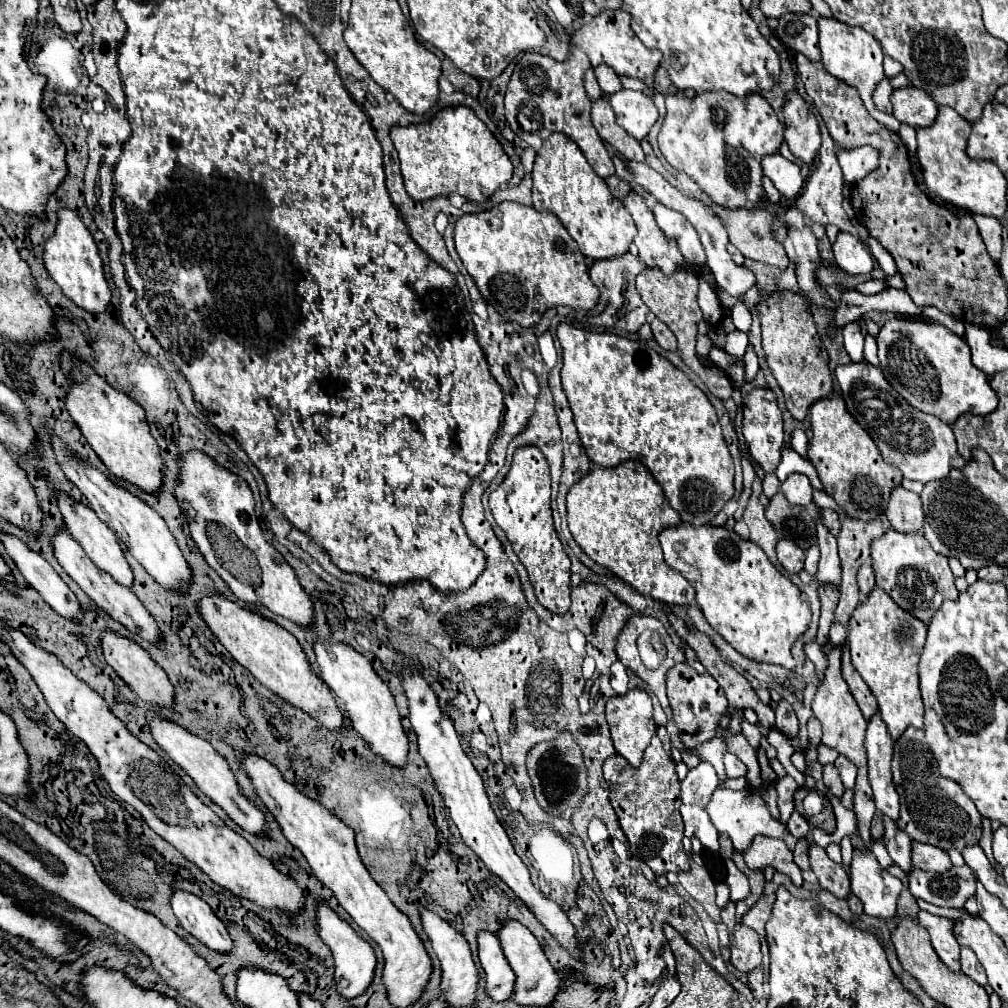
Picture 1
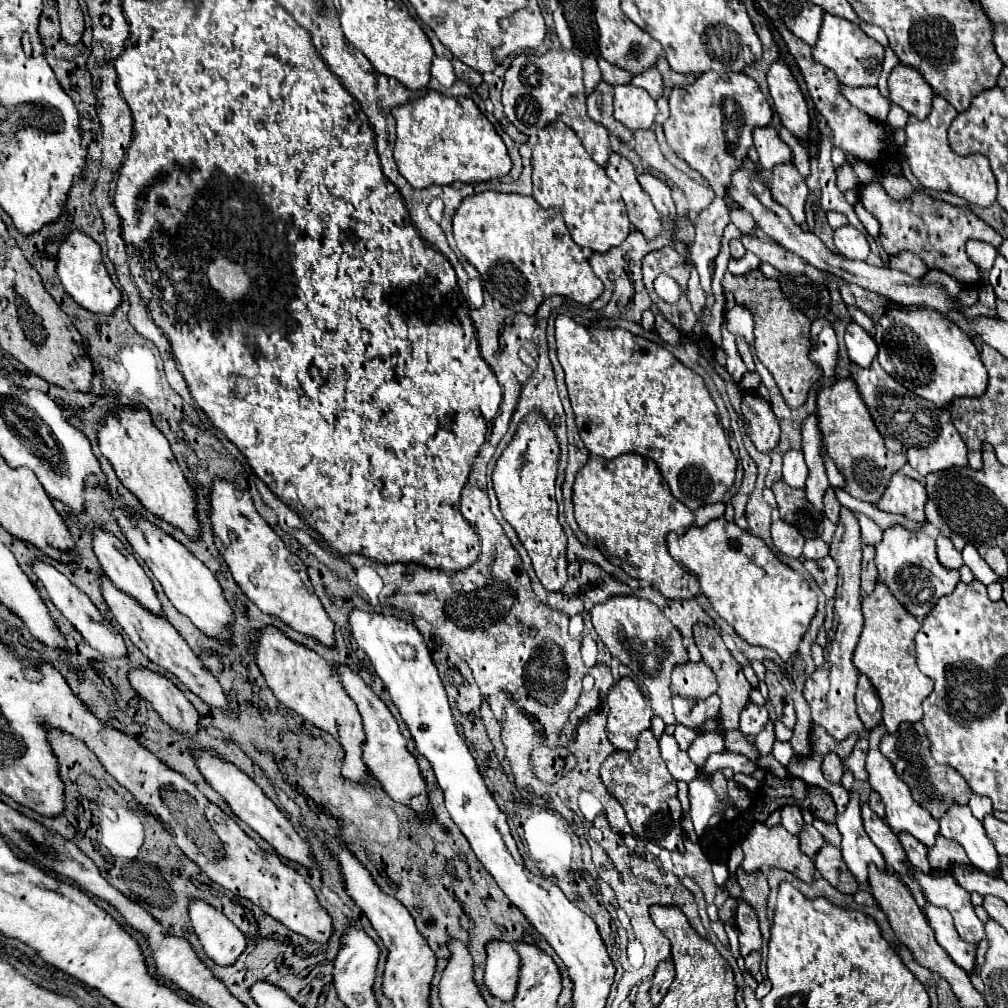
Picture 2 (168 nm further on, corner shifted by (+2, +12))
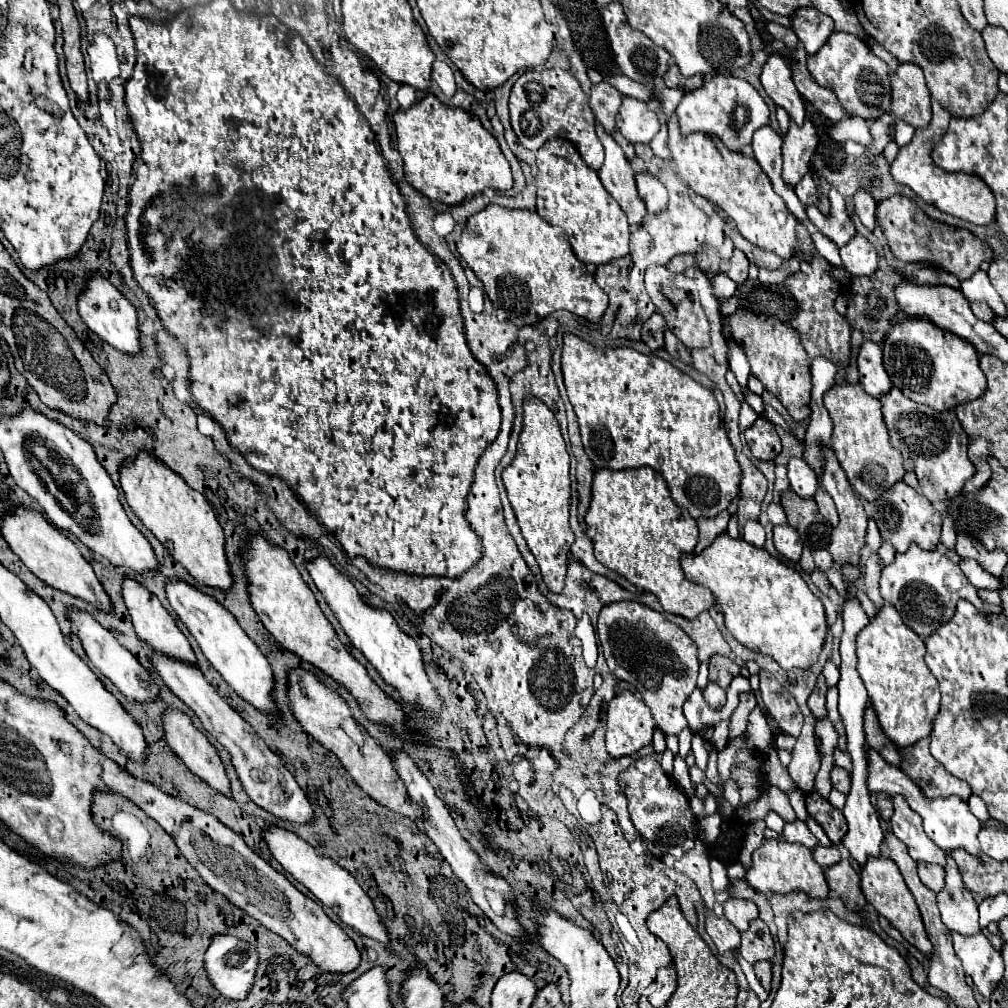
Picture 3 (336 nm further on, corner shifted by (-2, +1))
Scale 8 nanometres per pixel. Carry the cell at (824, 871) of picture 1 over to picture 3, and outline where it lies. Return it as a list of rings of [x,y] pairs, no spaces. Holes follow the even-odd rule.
[[[847,859],[827,867],[825,869],[825,879],[827,879],[831,891],[835,891],[843,899],[847,909],[851,909],[851,911],[861,911],[863,909],[863,905],[867,901],[865,901],[865,895],[859,887],[859,875]]]

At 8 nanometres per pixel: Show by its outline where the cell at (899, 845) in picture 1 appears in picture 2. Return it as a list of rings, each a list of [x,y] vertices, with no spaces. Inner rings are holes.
[[[897,834],[897,838],[901,840],[907,858],[913,866],[917,866],[917,870],[921,870],[923,874],[931,874],[931,866],[927,860],[927,846],[921,846],[921,842],[917,842],[915,838],[909,838],[909,834]]]

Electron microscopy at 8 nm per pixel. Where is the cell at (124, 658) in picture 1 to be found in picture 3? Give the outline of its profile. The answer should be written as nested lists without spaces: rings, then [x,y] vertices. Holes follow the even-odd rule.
[[[169,707],[167,711],[163,711],[163,729],[165,729],[165,741],[167,741],[167,745],[173,749],[173,753],[175,753],[197,777],[201,777],[203,781],[207,781],[207,783],[209,783],[213,789],[217,789],[219,793],[229,795],[229,779],[227,779],[227,775],[225,775],[223,763],[221,763],[215,747],[207,741],[205,733],[199,731],[199,729],[193,725],[193,719],[191,719],[189,715],[185,715],[183,711]]]

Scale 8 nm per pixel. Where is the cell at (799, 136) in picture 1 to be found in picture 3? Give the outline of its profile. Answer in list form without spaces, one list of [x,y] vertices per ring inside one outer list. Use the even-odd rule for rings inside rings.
[[[771,55],[767,59],[761,73],[761,85],[767,91],[767,95],[773,99],[773,103],[789,113],[791,121],[795,121],[797,125],[805,123],[803,99],[797,93],[797,87],[793,85],[789,73],[789,65],[781,55]]]

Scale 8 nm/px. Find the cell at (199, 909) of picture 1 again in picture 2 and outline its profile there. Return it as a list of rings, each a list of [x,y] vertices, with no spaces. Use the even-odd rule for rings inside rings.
[[[195,900],[189,904],[189,916],[205,954],[217,966],[231,966],[237,962],[247,948],[247,938],[225,914],[207,902]]]

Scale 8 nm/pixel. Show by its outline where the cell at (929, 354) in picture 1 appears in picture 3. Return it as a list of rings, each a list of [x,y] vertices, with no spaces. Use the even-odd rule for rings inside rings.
[[[915,317],[895,323],[883,341],[883,365],[897,389],[937,411],[951,411],[961,403],[981,397],[987,389],[975,347],[953,333],[937,329],[929,319]]]

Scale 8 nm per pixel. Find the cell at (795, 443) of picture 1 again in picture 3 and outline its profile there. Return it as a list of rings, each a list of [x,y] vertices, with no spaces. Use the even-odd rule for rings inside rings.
[[[869,519],[869,529],[867,529],[867,547],[871,551],[875,551],[879,545],[881,545],[881,533],[879,533],[879,527],[875,523],[875,519]]]

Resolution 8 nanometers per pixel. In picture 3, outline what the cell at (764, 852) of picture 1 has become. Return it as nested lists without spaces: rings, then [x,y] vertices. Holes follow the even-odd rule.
[[[765,839],[763,845],[753,851],[753,863],[751,867],[747,867],[745,881],[761,893],[789,893],[799,889],[817,899],[825,899],[829,893],[823,869],[813,861],[811,851],[805,845],[787,843],[783,839]]]

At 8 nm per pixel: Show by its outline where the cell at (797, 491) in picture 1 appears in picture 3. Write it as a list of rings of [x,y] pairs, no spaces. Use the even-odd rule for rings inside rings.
[[[793,457],[787,465],[787,473],[789,473],[789,481],[791,481],[791,489],[799,495],[799,497],[813,497],[817,493],[817,477],[811,471],[811,467],[801,461],[799,457]]]

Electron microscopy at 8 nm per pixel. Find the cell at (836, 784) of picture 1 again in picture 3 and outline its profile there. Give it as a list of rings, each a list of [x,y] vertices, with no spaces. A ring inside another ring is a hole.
[[[835,767],[833,771],[831,771],[831,783],[833,783],[833,787],[837,789],[837,791],[841,791],[841,793],[849,793],[849,787],[851,787],[851,779],[849,779],[849,775],[847,775],[847,771],[845,769],[841,769],[841,767]]]

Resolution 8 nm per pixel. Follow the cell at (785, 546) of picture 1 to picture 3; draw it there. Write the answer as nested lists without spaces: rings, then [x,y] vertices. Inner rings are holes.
[[[791,525],[773,527],[773,539],[775,539],[775,549],[785,559],[789,559],[791,563],[799,563],[801,551],[803,551],[803,543],[801,543],[799,533]]]

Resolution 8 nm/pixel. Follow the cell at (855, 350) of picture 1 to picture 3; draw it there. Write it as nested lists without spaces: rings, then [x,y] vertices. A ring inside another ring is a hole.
[[[863,341],[863,345],[859,347],[857,355],[859,383],[873,397],[879,397],[881,393],[887,393],[891,389],[891,381],[883,369],[881,357],[883,357],[881,347],[873,341]]]

